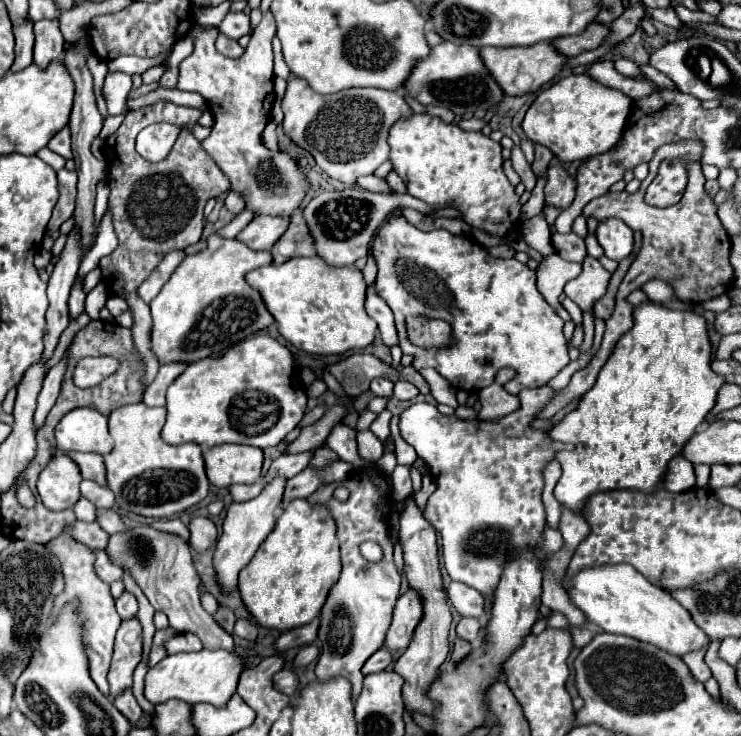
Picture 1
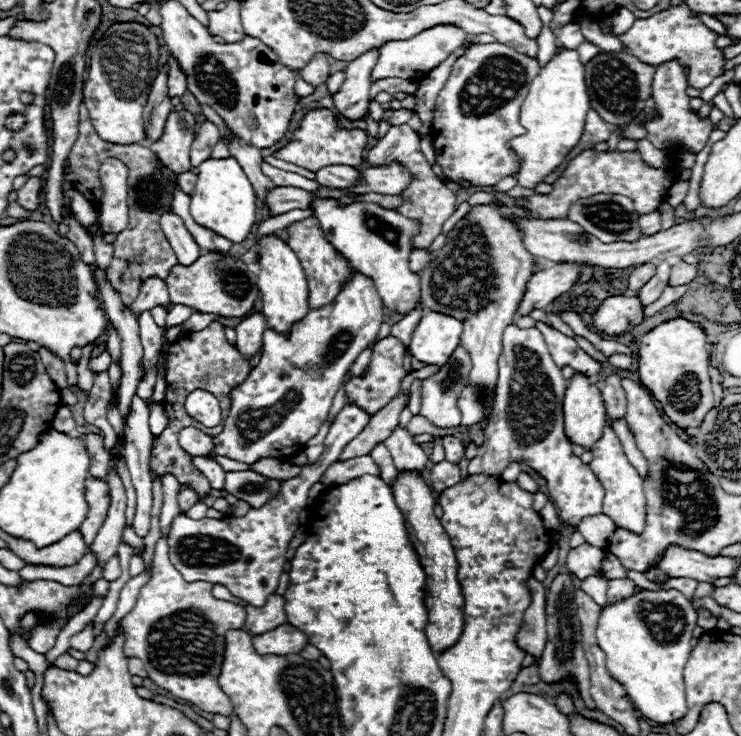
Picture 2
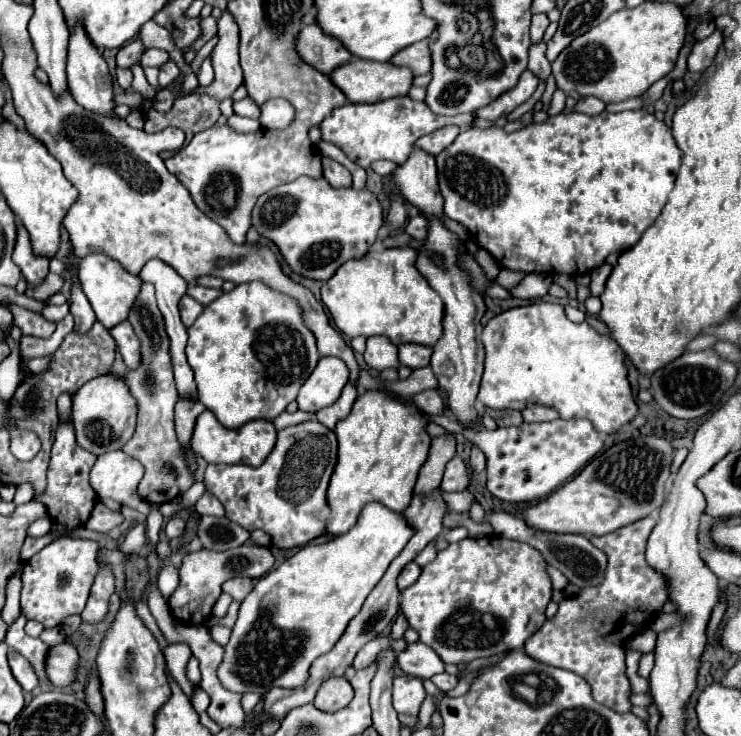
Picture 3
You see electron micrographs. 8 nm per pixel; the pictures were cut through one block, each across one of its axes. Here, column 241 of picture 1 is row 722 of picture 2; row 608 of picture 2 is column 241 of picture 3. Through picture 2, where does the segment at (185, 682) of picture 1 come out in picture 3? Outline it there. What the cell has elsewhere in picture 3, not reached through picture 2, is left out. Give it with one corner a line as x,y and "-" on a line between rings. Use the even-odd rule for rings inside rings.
372,502
362,508
356,526
350,532
320,546
306,546
292,558
284,560
276,570
262,576
254,590
242,600
232,636
224,646
224,660
218,666
222,686
238,694
264,694
268,688
296,688
304,684
312,662
340,640
348,622
360,612
366,596
380,582
380,576
384,576
386,568
400,554
412,534
414,530
404,522
402,514
390,512
386,506

